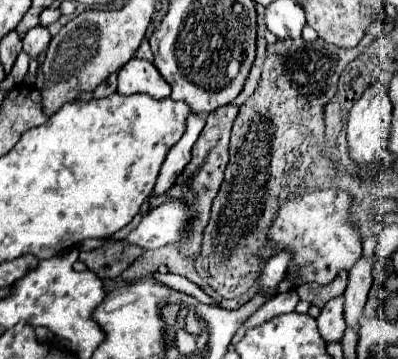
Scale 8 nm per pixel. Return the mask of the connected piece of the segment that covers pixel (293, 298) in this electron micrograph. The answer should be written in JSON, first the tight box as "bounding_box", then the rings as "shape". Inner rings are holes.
{"bounding_box":[237,290,299,340],"shape":[[[295,290],[279,292],[277,298],[271,298],[271,302],[263,304],[255,314],[251,314],[251,316],[241,324],[241,328],[237,330],[237,340],[245,334],[247,328],[253,328],[253,326],[257,326],[257,324],[261,324],[261,322],[265,322],[265,320],[269,320],[269,318],[275,318],[275,316],[279,316],[279,314],[293,312],[295,306],[297,306],[297,302],[299,302],[299,296],[297,296]]]}

